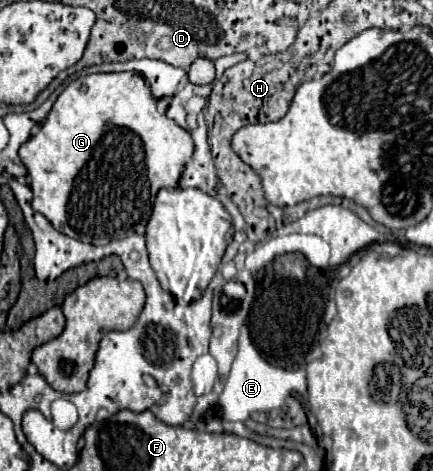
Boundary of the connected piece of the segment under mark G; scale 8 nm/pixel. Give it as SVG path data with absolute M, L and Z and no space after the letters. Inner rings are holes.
M136 72L90 74L70 82L54 102L40 132L20 146L20 158L34 192L32 208L44 214L58 232L94 246L124 238L126 232L144 234L158 190L178 184L194 152L192 136L168 120L156 102L148 82Z

